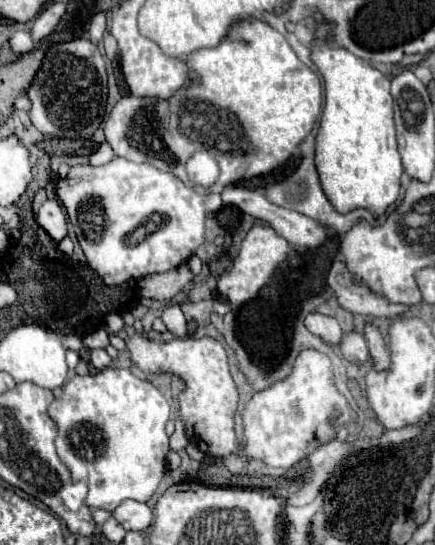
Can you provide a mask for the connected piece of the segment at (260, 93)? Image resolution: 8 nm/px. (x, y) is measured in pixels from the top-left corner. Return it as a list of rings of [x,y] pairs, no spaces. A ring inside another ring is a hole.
[[[241,19],[233,23],[227,37],[217,47],[193,51],[185,57],[185,63],[189,67],[189,83],[181,87],[173,97],[155,99],[127,95],[119,99],[105,123],[105,137],[119,157],[173,173],[187,187],[199,193],[221,193],[221,189],[229,183],[273,171],[285,163],[299,147],[299,143],[311,133],[321,113],[319,77],[297,59],[287,39],[261,19]],[[201,149],[211,151],[221,169],[217,183],[207,189],[193,185],[185,171],[187,159]]]

